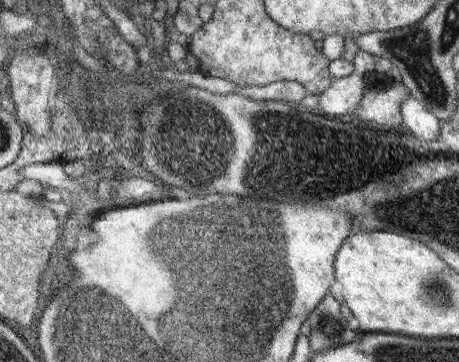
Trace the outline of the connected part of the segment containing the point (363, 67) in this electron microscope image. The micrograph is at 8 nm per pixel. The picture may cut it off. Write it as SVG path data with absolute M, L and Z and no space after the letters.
M359 49L354 56L351 74L331 81L329 88L318 95L320 101L316 111L335 118L353 117L355 107L359 105L368 84L368 78L375 72L375 61L374 55Z

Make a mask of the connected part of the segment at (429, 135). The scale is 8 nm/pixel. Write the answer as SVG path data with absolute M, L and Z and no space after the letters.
M411 95L403 97L402 103L404 129L420 141L434 141L437 138L439 119Z

